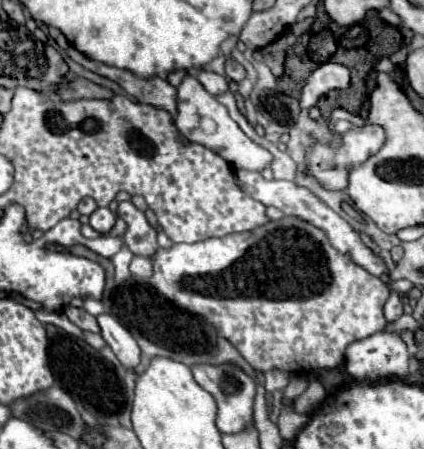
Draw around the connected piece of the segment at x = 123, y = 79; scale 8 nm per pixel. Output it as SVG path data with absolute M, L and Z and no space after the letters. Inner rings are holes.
M68 48L68 56L74 62L82 64L84 68L118 82L138 102L164 108L172 116L176 116L176 106L174 106L176 88L168 80L158 78L158 76L156 78L140 78L140 76L132 74L130 70L122 70L122 68L114 68L114 66L108 66L108 64L102 64L102 62L94 62L88 56L84 56L82 52L78 52L76 48Z

